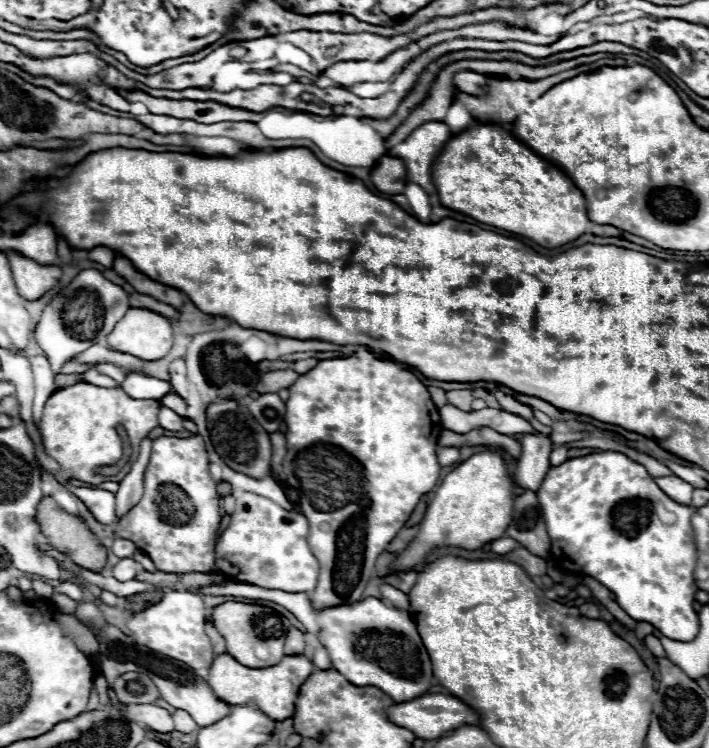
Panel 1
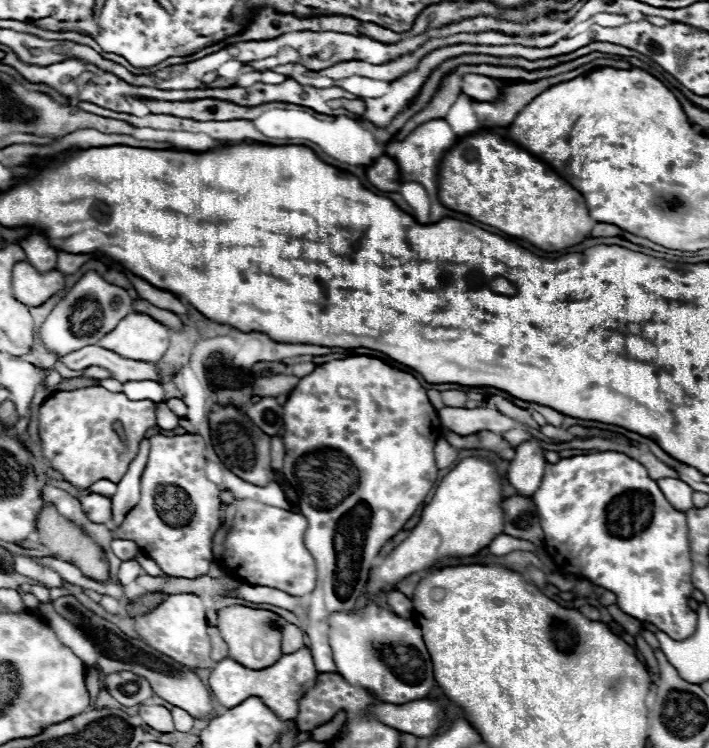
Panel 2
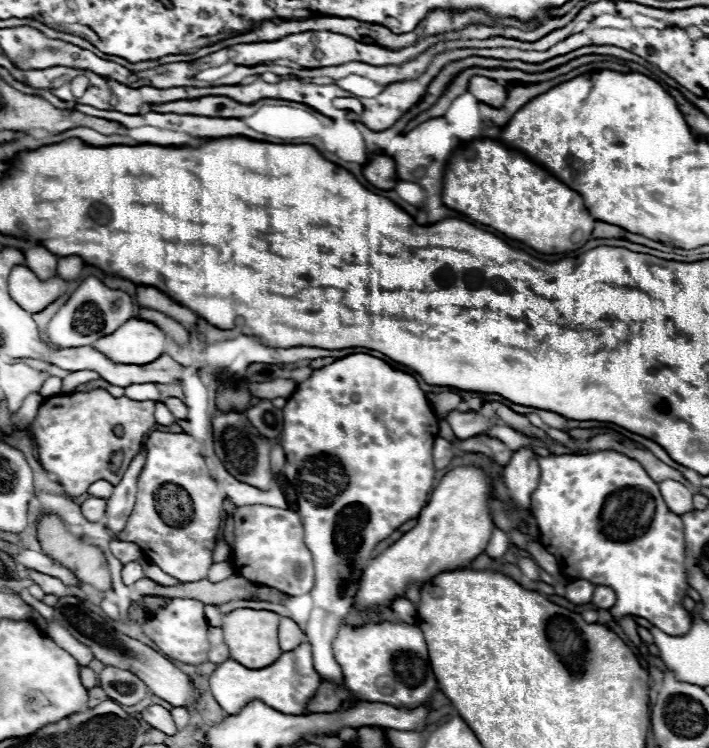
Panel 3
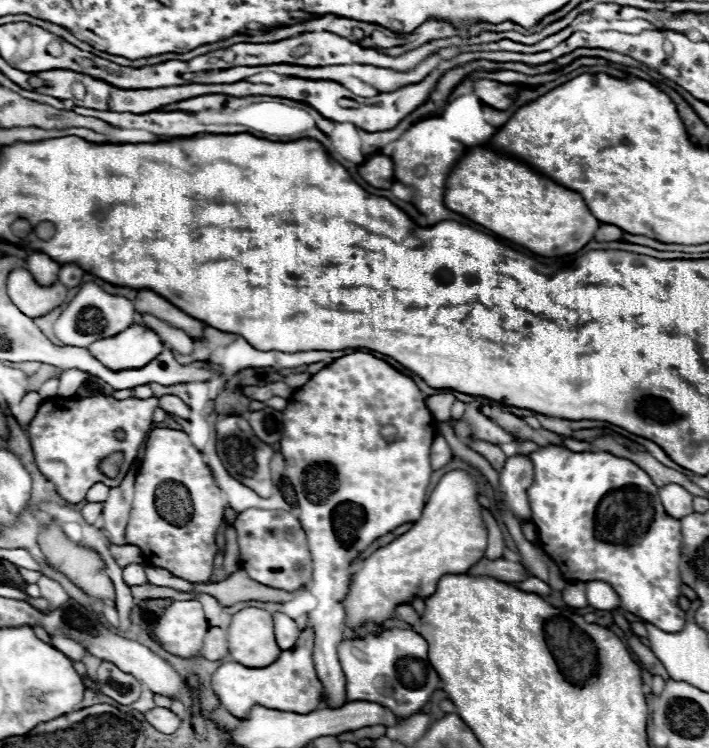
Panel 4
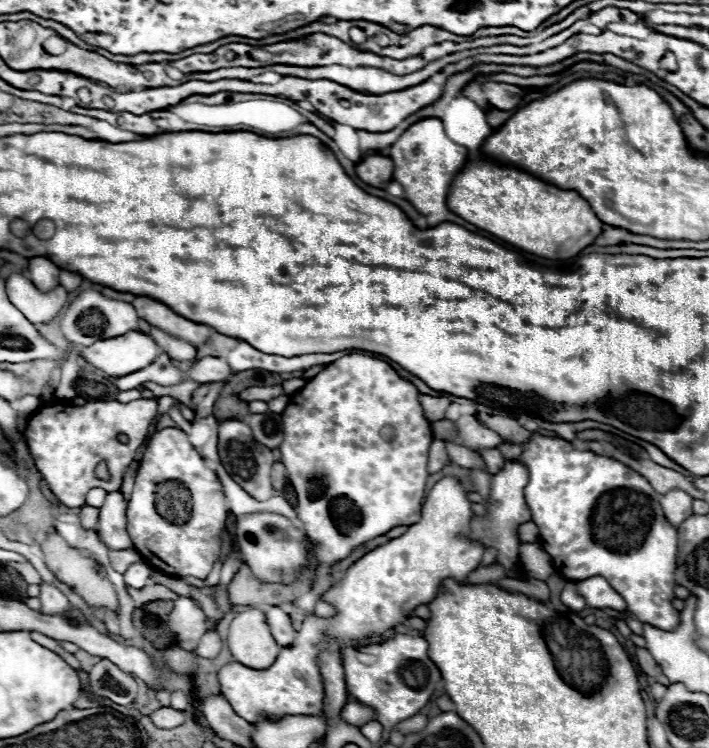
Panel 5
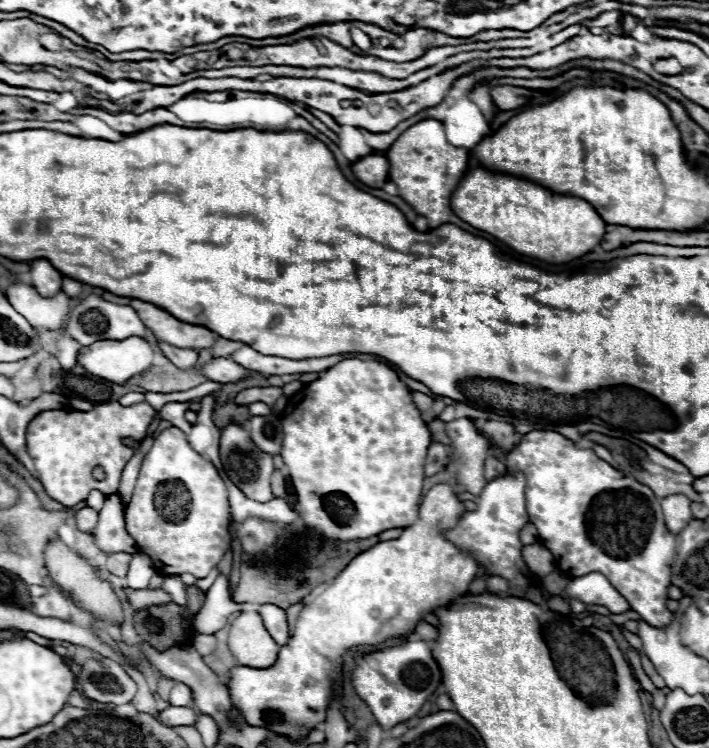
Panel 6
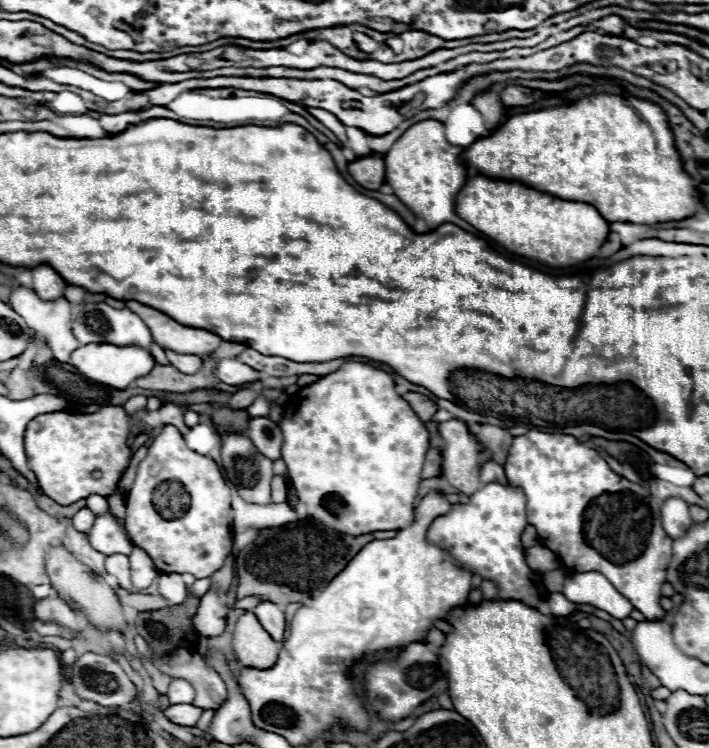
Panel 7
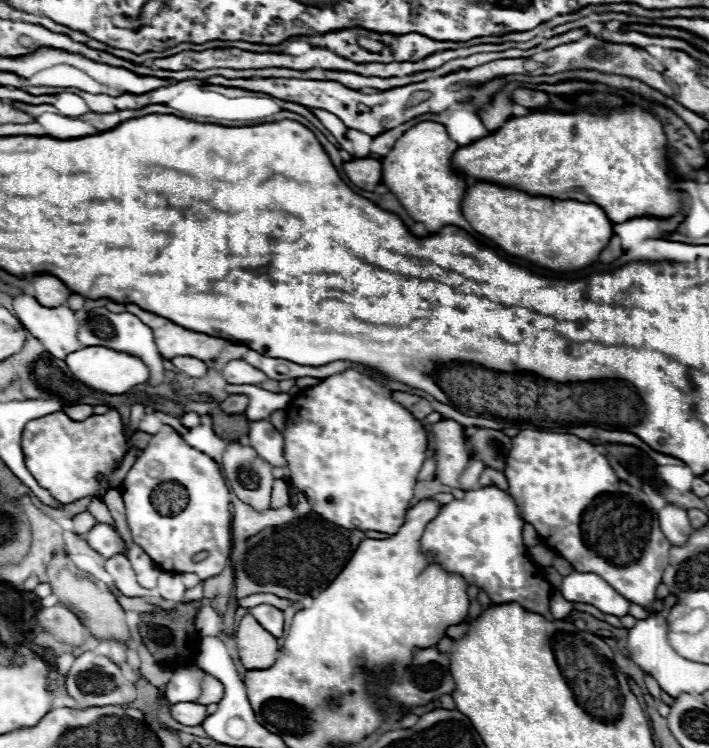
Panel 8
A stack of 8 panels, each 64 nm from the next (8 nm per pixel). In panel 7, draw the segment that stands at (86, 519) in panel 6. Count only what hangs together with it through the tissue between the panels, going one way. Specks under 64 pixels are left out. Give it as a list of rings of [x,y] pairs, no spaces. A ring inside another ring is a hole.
[[[82,508],[82,510],[76,512],[76,516],[72,518],[72,526],[74,526],[78,532],[84,532],[84,534],[86,534],[86,532],[92,528],[94,520],[96,520],[96,516],[94,516],[88,508]]]

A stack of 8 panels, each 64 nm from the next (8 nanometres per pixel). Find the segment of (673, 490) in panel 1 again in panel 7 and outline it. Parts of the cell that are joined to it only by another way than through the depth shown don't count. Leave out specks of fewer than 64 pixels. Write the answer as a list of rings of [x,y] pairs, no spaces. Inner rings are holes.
[[[668,498],[662,504],[662,526],[672,540],[682,538],[688,532],[688,528],[692,526],[692,518],[688,514],[688,504],[680,498]]]

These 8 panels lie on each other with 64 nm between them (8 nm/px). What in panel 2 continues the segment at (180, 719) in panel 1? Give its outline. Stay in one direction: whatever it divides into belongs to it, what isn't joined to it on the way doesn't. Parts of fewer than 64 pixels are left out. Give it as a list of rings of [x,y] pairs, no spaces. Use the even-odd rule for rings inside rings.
[[[174,708],[174,710],[172,710],[172,716],[174,716],[174,724],[176,724],[176,730],[178,730],[178,732],[188,732],[188,730],[192,730],[194,718],[192,718],[186,710]]]

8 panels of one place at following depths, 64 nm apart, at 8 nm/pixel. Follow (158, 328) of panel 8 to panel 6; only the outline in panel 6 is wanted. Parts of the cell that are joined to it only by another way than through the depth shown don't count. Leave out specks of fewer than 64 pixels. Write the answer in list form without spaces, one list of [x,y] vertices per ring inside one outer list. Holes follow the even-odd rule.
[[[132,300],[130,306],[140,314],[142,322],[154,332],[154,336],[162,342],[168,342],[170,346],[200,352],[204,348],[210,348],[216,342],[216,334],[212,330],[204,326],[192,326],[180,322],[158,306],[152,306],[142,300]]]

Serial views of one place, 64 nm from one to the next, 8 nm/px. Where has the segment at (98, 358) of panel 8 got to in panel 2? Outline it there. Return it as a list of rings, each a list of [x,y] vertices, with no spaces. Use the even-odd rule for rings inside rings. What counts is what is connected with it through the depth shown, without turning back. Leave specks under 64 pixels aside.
[[[128,314],[110,334],[100,340],[100,346],[116,352],[122,358],[140,362],[158,362],[170,344],[170,330],[144,314]]]

